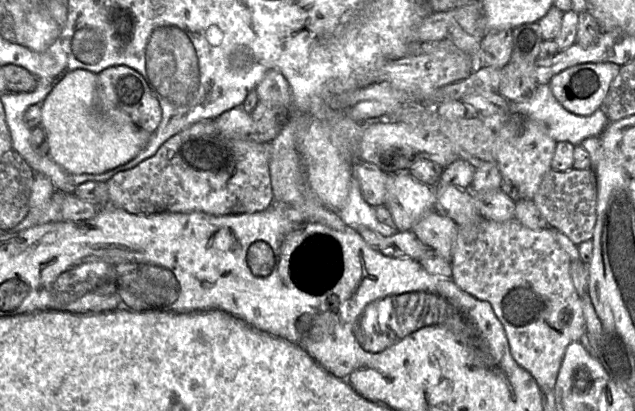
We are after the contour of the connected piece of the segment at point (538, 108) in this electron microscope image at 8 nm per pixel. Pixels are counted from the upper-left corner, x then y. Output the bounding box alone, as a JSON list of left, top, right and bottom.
[508,84,610,145]

